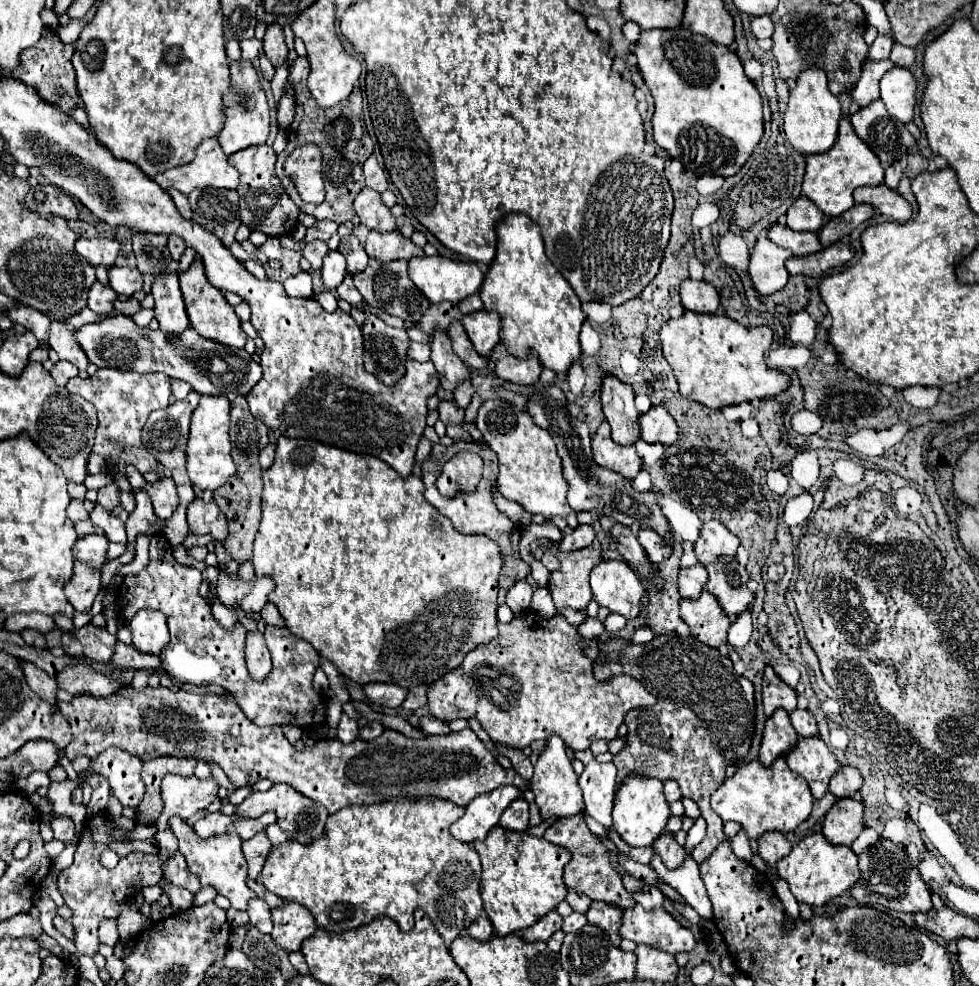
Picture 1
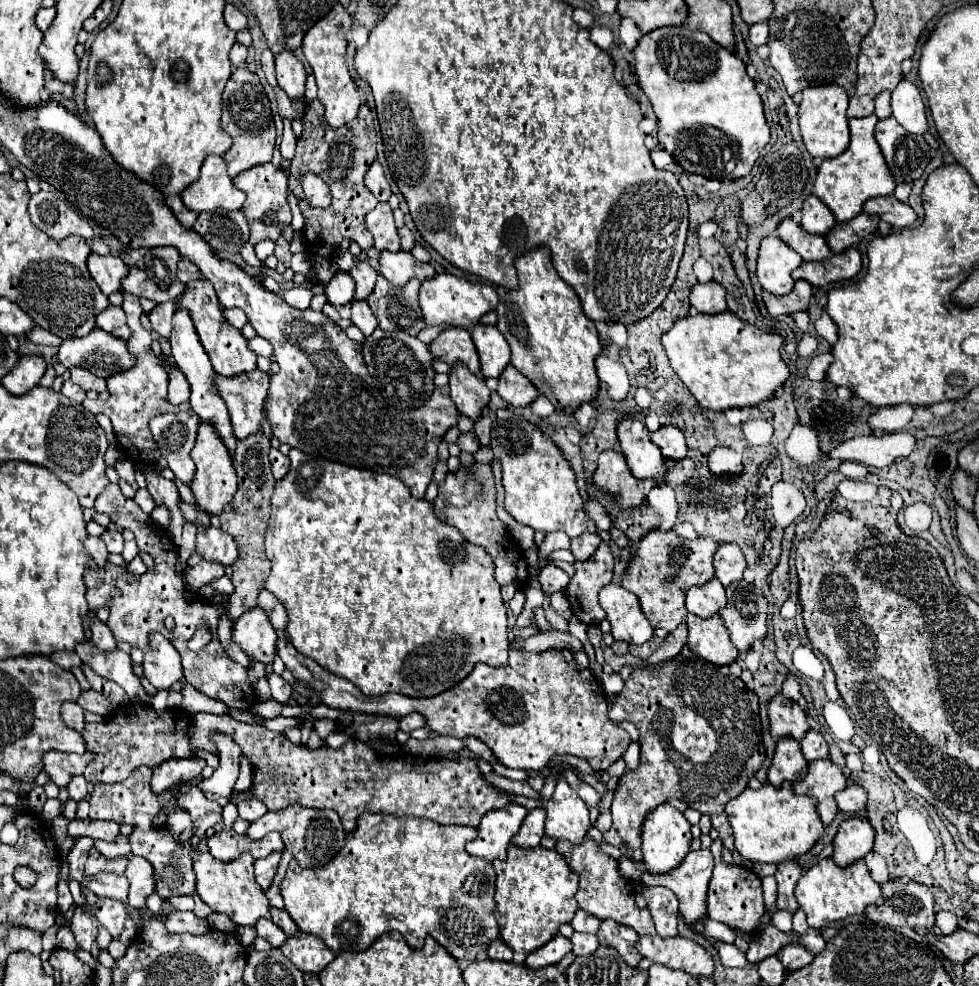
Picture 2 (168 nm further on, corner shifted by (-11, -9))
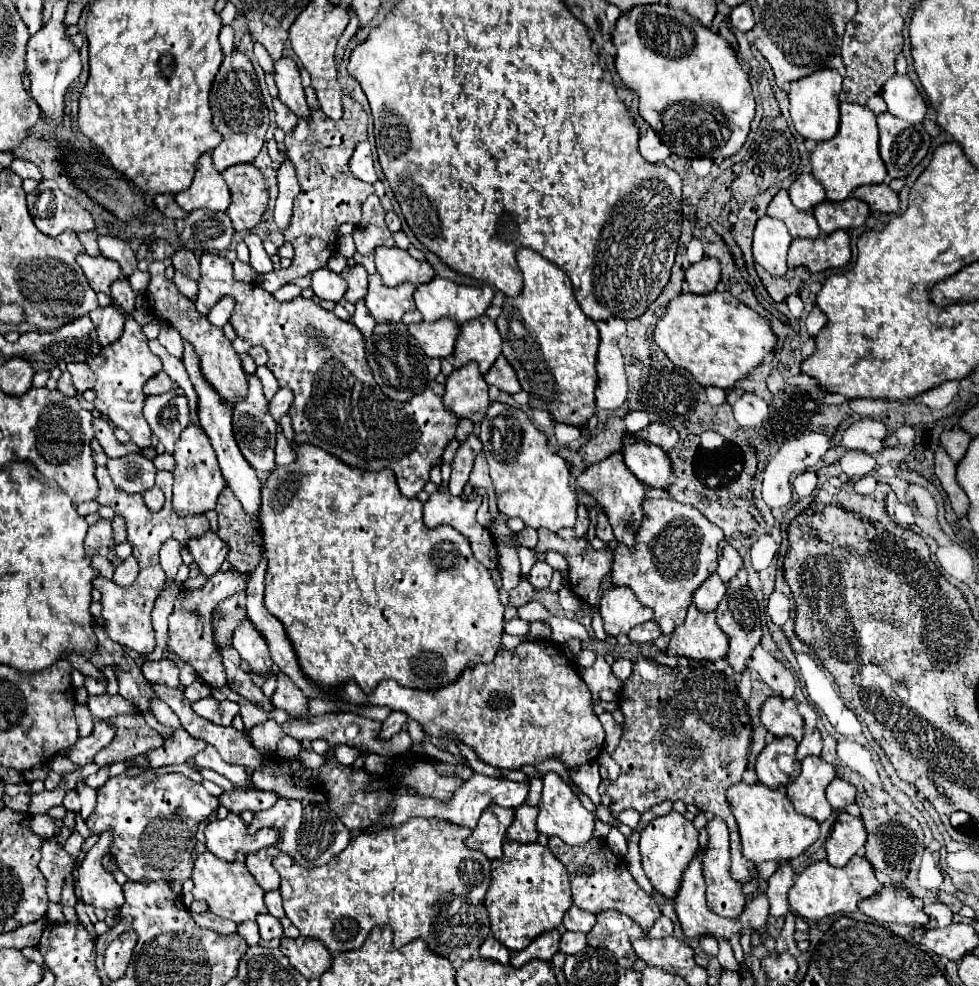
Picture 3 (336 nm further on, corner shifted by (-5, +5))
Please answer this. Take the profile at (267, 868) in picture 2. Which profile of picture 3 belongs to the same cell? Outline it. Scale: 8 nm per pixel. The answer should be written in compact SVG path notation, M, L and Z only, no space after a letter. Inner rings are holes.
M268 846L256 854L246 856L246 866L248 866L250 874L256 878L256 882L262 886L264 892L280 888L280 876L272 866L272 860L278 852L280 850L276 846Z

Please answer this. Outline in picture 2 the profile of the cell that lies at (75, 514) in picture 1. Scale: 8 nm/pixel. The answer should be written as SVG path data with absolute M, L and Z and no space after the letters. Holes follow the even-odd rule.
M88 536L88 538L84 540L84 546L86 546L86 550L92 554L92 558L94 558L96 562L100 562L100 564L106 562L108 552L106 552L106 544L102 542L100 536Z

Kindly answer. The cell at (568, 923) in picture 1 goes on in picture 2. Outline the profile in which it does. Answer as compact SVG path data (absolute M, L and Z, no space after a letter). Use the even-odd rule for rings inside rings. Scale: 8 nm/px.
M574 932L570 940L572 940L572 952L574 952L576 956L586 956L586 954L594 952L594 950L598 948L598 944L600 944L596 934L590 936L590 934L586 934L586 932Z

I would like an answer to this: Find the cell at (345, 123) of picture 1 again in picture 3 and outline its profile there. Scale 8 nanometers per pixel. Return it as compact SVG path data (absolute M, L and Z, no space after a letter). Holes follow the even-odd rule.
M306 88L306 100L312 110L310 120L298 120L298 126L294 132L286 134L286 150L290 160L296 166L298 182L300 182L300 194L294 198L292 218L288 228L284 230L284 240L294 246L294 260L292 266L286 270L272 272L272 276L258 276L256 284L260 288L274 292L282 288L284 284L290 284L294 278L312 274L318 268L324 268L328 258L334 254L334 242L338 238L338 226L342 222L358 224L362 216L362 202L368 198L374 188L372 184L358 182L358 178L352 176L348 170L348 158L358 142L366 140L368 130L368 116L362 110L362 106L352 100L350 96L344 96L344 116L342 120L330 120L320 110L318 98L314 94L314 88Z

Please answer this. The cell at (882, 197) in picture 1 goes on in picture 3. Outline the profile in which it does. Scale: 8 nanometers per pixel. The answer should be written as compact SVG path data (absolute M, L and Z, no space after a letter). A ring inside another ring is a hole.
M872 184L872 186L858 186L852 192L854 198L868 202L868 206L876 212L898 212L898 194L890 190L888 184Z

